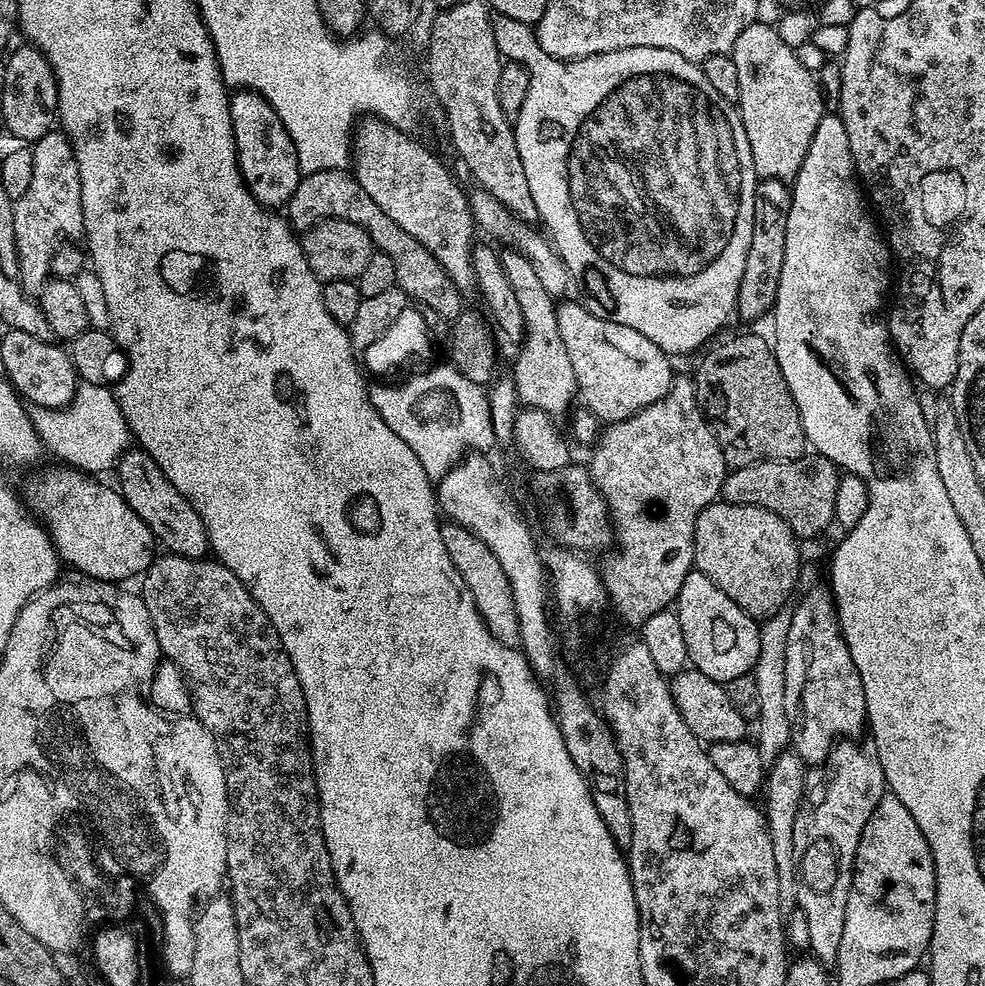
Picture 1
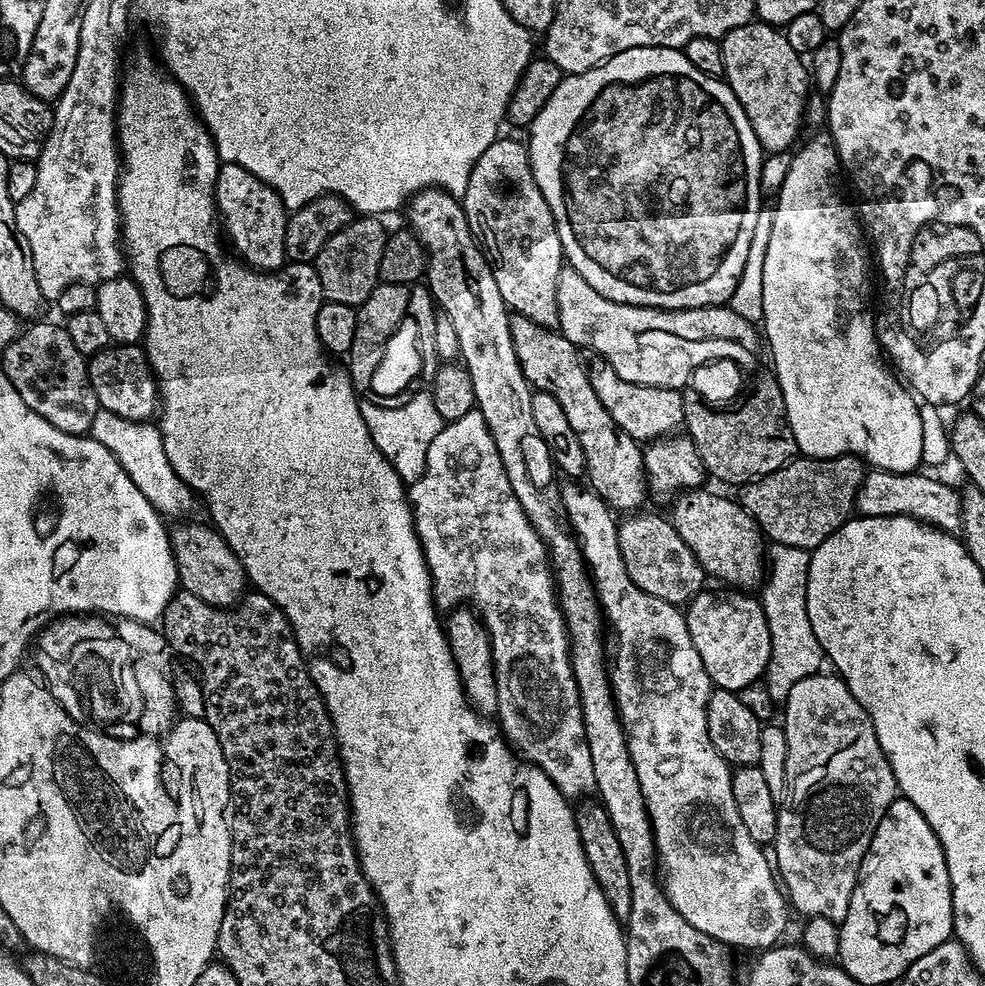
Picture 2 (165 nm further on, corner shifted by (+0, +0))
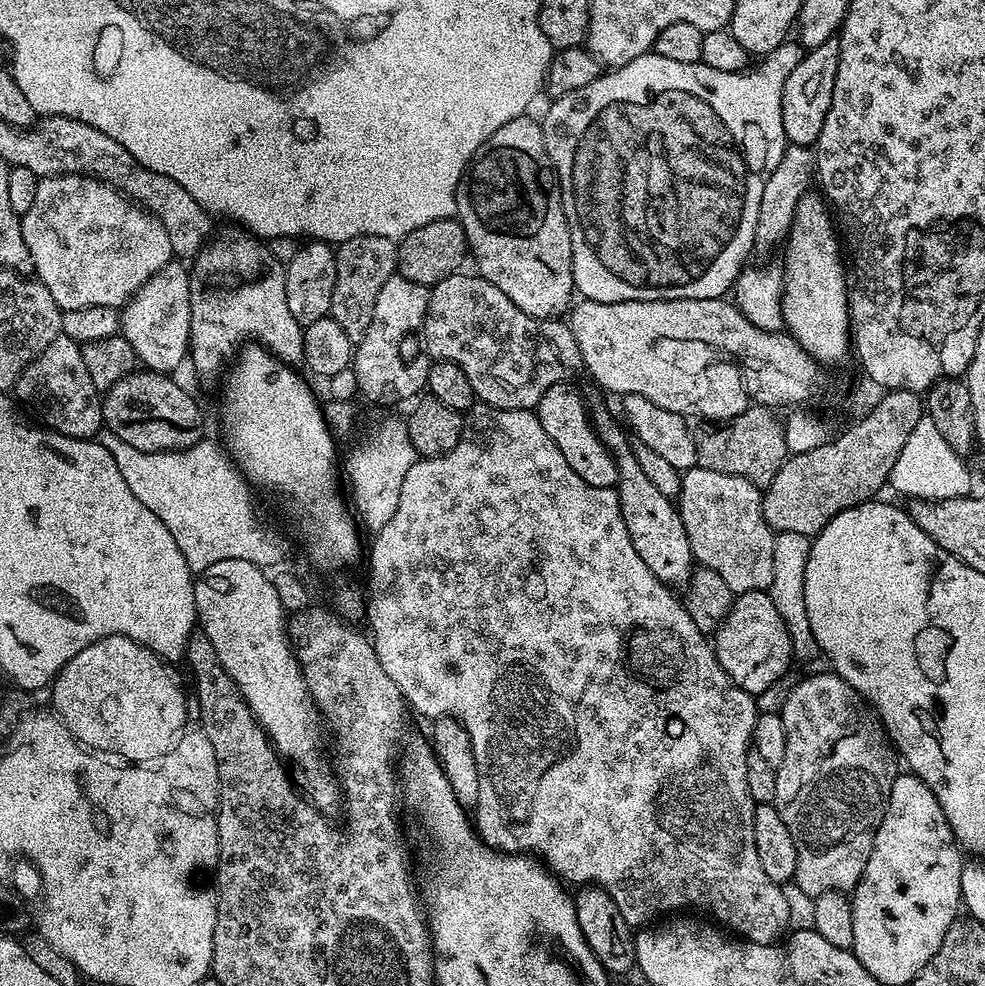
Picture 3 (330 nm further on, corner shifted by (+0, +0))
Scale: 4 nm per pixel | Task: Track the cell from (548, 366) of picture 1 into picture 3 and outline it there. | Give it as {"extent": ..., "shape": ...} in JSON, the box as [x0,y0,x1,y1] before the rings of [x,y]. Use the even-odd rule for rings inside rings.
{"extent":[455,114,574,320],"shape":[[[525,114],[506,122],[502,130],[494,130],[482,142],[456,187],[455,219],[464,228],[471,259],[476,259],[475,271],[494,282],[518,310],[550,320],[563,317],[574,300],[570,226],[562,206],[556,169],[544,148],[544,129],[539,119],[530,117]]]}

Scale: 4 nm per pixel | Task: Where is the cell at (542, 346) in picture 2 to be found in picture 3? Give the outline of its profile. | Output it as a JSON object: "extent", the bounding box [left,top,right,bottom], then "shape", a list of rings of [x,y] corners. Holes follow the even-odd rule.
{"extent":[590,404,694,585],"shape":[[[600,404],[591,405],[590,415],[598,438],[610,449],[612,457],[616,460],[620,478],[614,487],[620,493],[622,518],[630,534],[630,542],[634,542],[634,550],[638,550],[638,558],[642,558],[642,562],[650,566],[650,574],[654,574],[663,584],[683,585],[694,571],[694,561],[690,550],[690,538],[684,529],[679,507],[669,497],[663,496],[658,486],[654,486],[650,478],[646,478],[646,474],[642,474],[632,453],[633,445],[628,444],[630,436],[625,425],[619,419],[616,421]]]}

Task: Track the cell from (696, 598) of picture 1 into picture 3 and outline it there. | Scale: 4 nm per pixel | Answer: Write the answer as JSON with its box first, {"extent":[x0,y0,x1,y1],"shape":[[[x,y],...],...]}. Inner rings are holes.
{"extent":[714,591,794,693],"shape":[[[767,591],[741,592],[732,601],[730,614],[714,634],[716,657],[732,681],[744,692],[760,693],[790,672],[794,664],[790,630],[782,622]]]}

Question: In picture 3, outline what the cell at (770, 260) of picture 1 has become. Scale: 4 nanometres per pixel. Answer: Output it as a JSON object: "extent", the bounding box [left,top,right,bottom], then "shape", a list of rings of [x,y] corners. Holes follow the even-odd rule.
{"extent":[782,38,840,146],"shape":[[[833,38],[822,42],[822,46],[807,49],[798,66],[790,70],[786,86],[782,86],[782,130],[789,145],[812,146],[815,145],[818,134],[822,134],[826,114],[830,114],[832,109],[834,78],[838,78],[839,57],[840,41]]]}

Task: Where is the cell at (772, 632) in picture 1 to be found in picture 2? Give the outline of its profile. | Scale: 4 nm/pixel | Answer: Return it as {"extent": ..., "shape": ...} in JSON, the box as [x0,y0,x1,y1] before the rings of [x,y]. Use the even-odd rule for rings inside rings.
{"extent":[758,544,826,702],"shape":[[[772,544],[766,552],[766,579],[758,599],[766,614],[766,626],[770,626],[770,662],[766,666],[762,681],[769,691],[772,701],[783,702],[790,690],[802,678],[810,678],[821,671],[820,663],[825,663],[826,657],[818,638],[814,638],[814,630],[810,626],[810,618],[806,614],[806,578],[810,574],[810,552],[807,548],[798,546],[782,546]]]}

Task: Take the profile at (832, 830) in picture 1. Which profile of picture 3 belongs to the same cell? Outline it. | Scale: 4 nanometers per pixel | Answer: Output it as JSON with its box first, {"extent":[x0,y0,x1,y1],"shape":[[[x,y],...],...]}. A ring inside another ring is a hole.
{"extent":[774,670,898,898],"shape":[[[831,670],[820,672],[817,676],[800,678],[786,699],[782,715],[786,726],[786,758],[782,758],[782,762],[776,767],[776,798],[774,803],[782,822],[786,822],[786,830],[790,830],[790,834],[797,843],[798,866],[796,867],[794,884],[797,884],[808,895],[808,898],[815,898],[827,892],[851,893],[862,878],[862,870],[866,870],[866,862],[870,862],[870,850],[874,842],[874,834],[882,822],[890,798],[890,790],[898,775],[898,769],[896,769],[898,753],[892,741],[888,739],[888,734],[880,722],[880,717],[876,715],[868,701]]]}

